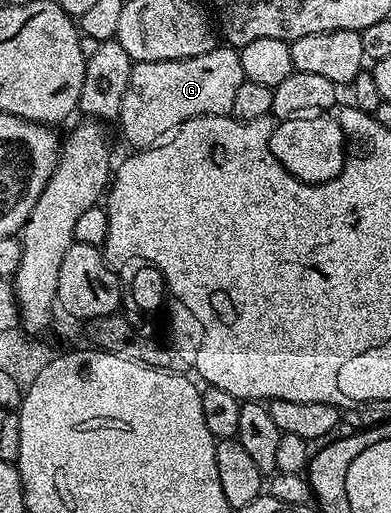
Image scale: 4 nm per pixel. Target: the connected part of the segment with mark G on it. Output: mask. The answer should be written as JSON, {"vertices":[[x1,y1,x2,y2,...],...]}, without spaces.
{"vertices":[[216,45,211,51,188,59,136,62,131,69,129,89,125,89,125,97,121,101,117,126,123,130,124,137,132,143,132,148,146,149,156,146,191,118,200,115,231,115,233,97,237,89,241,89,243,82,245,80,239,51,230,45]]}

